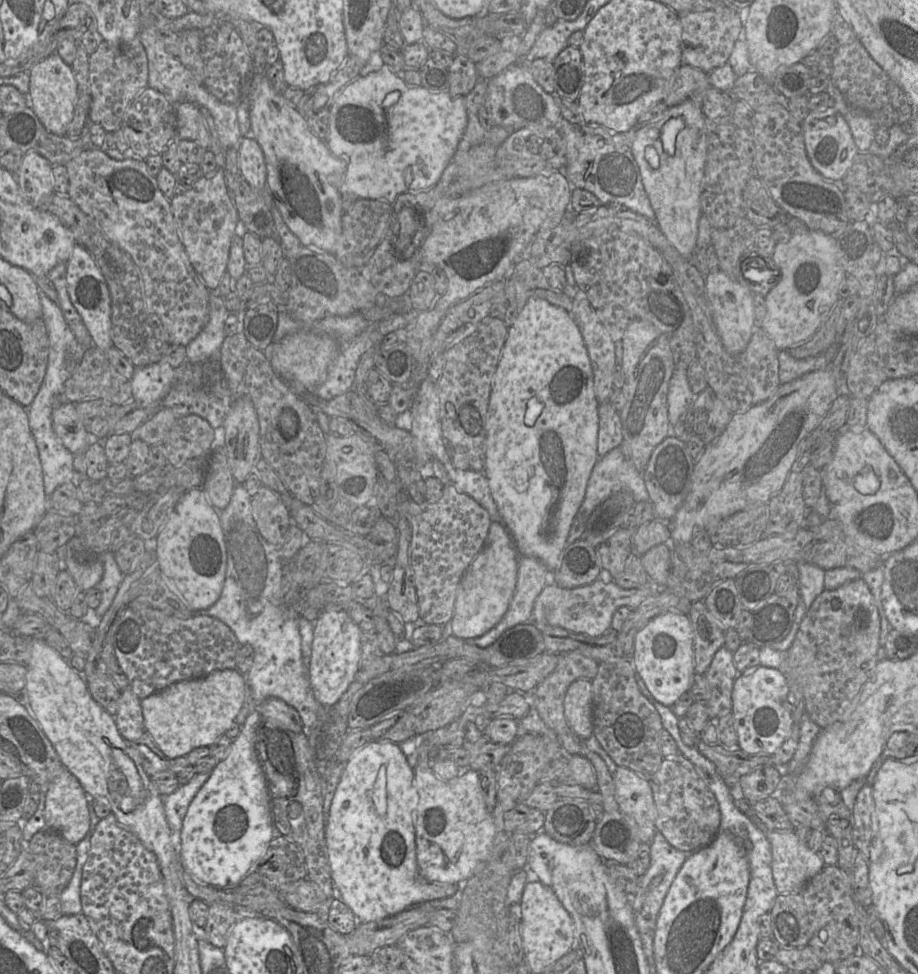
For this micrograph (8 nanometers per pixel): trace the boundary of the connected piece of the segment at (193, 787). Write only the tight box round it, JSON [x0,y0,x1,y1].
[163,772,211,838]

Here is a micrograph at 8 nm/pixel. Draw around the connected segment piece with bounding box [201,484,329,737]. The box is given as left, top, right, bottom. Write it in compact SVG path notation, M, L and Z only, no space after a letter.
M235 484L229 505L220 510L214 508L221 522L227 553L226 576L221 595L217 602L201 614L216 618L227 625L235 634L240 645L250 645L254 650L253 663L246 678L247 688L256 704L266 698L276 697L297 710L307 737L325 721L329 708L315 698L307 678L302 656L302 638L298 614L281 602L282 567L280 547L269 544L260 534L252 516L251 496L241 484Z

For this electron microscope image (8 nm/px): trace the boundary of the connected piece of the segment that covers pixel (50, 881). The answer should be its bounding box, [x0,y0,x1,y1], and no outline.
[25,829,76,897]

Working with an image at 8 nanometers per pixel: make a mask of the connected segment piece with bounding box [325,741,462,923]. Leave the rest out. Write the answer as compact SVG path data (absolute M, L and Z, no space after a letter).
M371 741L356 751L346 762L344 771L331 803L329 814L326 818L325 837L332 879L335 888L339 893L339 898L341 901L343 901L351 909L359 923L379 921L399 914L416 905L450 897L458 892L459 885L462 885L432 883L428 881L418 881L416 879L418 864L416 860L415 828L418 800L419 797L414 783L414 769L409 766L399 743Z

